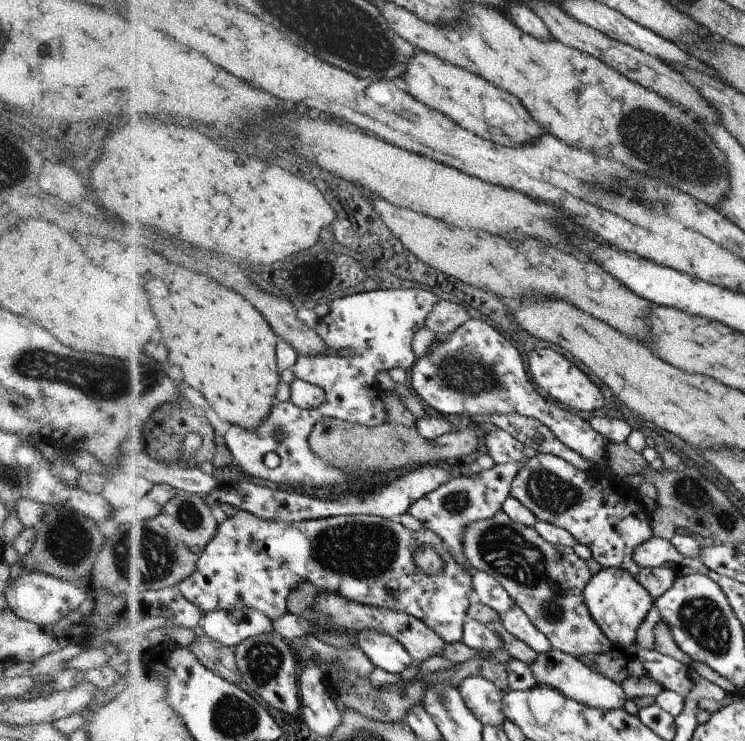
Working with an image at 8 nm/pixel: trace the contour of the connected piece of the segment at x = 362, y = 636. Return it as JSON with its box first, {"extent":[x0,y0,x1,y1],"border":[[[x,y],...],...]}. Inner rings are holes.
{"extent":[356,628,414,673],"border":[[[366,628],[356,633],[356,637],[362,650],[382,670],[401,673],[414,663],[410,653],[406,652],[406,647],[398,639],[392,638],[391,634]]]}

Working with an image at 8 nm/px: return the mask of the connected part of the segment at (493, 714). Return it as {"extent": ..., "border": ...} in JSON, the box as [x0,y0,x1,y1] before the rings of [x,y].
{"extent":[458,676,506,725],"border":[[[466,676],[458,684],[458,690],[466,703],[466,708],[480,724],[503,725],[506,720],[505,714],[502,714],[505,693],[494,686],[493,682],[482,676]]]}

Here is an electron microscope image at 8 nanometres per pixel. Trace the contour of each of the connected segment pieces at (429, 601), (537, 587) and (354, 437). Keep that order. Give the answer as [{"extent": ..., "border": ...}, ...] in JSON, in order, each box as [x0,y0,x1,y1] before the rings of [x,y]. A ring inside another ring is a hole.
[{"extent":[178,511,472,643],"border":[[[237,511],[237,513],[230,518],[221,518],[221,526],[218,528],[218,534],[216,538],[210,542],[208,549],[204,553],[204,556],[200,558],[198,562],[198,570],[192,574],[190,578],[187,578],[184,582],[178,585],[180,592],[193,602],[202,608],[204,614],[210,614],[210,612],[218,612],[219,610],[240,610],[241,608],[250,607],[256,610],[265,612],[272,620],[277,620],[282,616],[286,616],[289,612],[289,598],[290,594],[300,588],[306,580],[308,582],[314,582],[320,590],[330,590],[334,594],[340,594],[348,600],[356,600],[356,602],[362,602],[362,604],[370,604],[370,606],[378,606],[388,608],[388,610],[396,610],[396,612],[404,612],[408,616],[414,616],[418,620],[422,620],[424,624],[434,630],[436,634],[444,640],[446,643],[458,642],[462,640],[462,624],[464,624],[464,618],[466,618],[466,610],[468,610],[468,604],[470,604],[470,594],[472,594],[472,584],[470,584],[470,572],[466,572],[456,560],[454,560],[454,554],[450,554],[450,548],[442,542],[442,538],[438,534],[434,534],[432,530],[422,529],[419,531],[413,531],[397,520],[384,518],[378,515],[340,515],[325,519],[314,519],[306,522],[284,522],[284,521],[271,521],[264,520],[258,515],[248,511]],[[420,546],[432,546],[440,558],[444,560],[444,570],[438,574],[437,577],[428,577],[417,570],[414,567],[414,552],[420,548]]]},{"extent":[462,509,613,657],"border":[[[501,509],[492,518],[476,520],[466,526],[462,550],[473,569],[486,572],[502,584],[554,649],[575,657],[598,656],[610,650],[613,643],[594,622],[582,594],[592,574],[586,561],[573,548],[546,542],[534,527],[515,523]]]},{"extent":[311,392,484,476],"border":[[[386,392],[388,423],[380,426],[364,426],[360,423],[346,422],[339,418],[323,418],[311,433],[312,450],[328,464],[341,468],[352,476],[379,474],[387,470],[398,470],[402,466],[420,466],[430,462],[455,460],[472,454],[484,438],[483,427],[464,425],[451,433],[443,433],[436,440],[426,440],[417,430],[417,419],[408,410],[398,395]]]}]

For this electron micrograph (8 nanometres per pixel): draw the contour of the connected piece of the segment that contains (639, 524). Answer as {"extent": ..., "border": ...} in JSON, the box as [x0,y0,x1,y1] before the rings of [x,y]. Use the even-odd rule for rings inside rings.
{"extent":[511,453,677,600],"border":[[[537,453],[527,459],[514,477],[511,495],[538,521],[567,530],[577,542],[590,548],[592,558],[604,569],[621,568],[634,575],[656,600],[673,588],[677,574],[669,567],[646,568],[634,562],[634,550],[650,540],[654,532],[650,513],[639,501],[640,494],[617,476],[578,470],[573,463],[556,454]]]}

